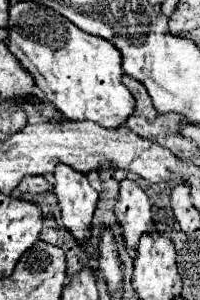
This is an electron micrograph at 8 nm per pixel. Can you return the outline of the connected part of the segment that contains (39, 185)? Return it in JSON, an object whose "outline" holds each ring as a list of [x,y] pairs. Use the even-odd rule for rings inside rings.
{"outline":[[[27,175],[17,189],[19,189],[21,193],[47,193],[47,191],[53,189],[53,183],[51,183],[47,177]]]}

